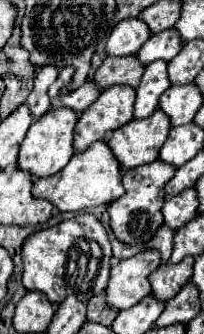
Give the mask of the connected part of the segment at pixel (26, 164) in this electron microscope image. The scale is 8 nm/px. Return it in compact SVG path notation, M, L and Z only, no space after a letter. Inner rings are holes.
M65 106L61 110L51 108L47 114L37 118L31 124L25 140L21 142L17 166L21 170L31 172L35 178L45 178L45 176L51 176L51 174L63 170L75 152L73 150L73 130L75 130L77 120L79 120L79 116L73 114L73 110L65 110Z

